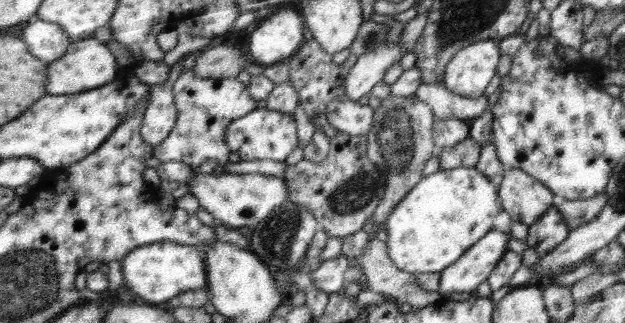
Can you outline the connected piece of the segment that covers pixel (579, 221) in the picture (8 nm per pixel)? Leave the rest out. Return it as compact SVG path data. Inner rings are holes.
M604 192L585 200L558 200L558 212L566 222L567 229L575 231L579 226L588 224L604 208L608 196Z

